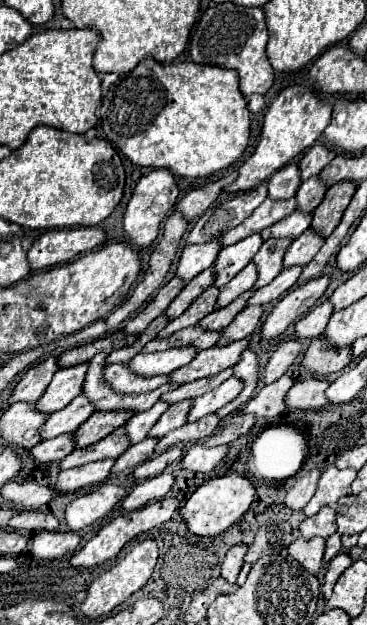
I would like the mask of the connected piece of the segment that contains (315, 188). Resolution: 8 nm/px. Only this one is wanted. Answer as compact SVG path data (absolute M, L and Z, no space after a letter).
M313 176L313 178L305 180L301 184L301 188L297 190L297 196L295 196L297 204L299 204L297 208L303 210L303 212L313 212L321 204L321 200L325 196L325 190L327 190L327 186L323 184L323 180L319 176Z

